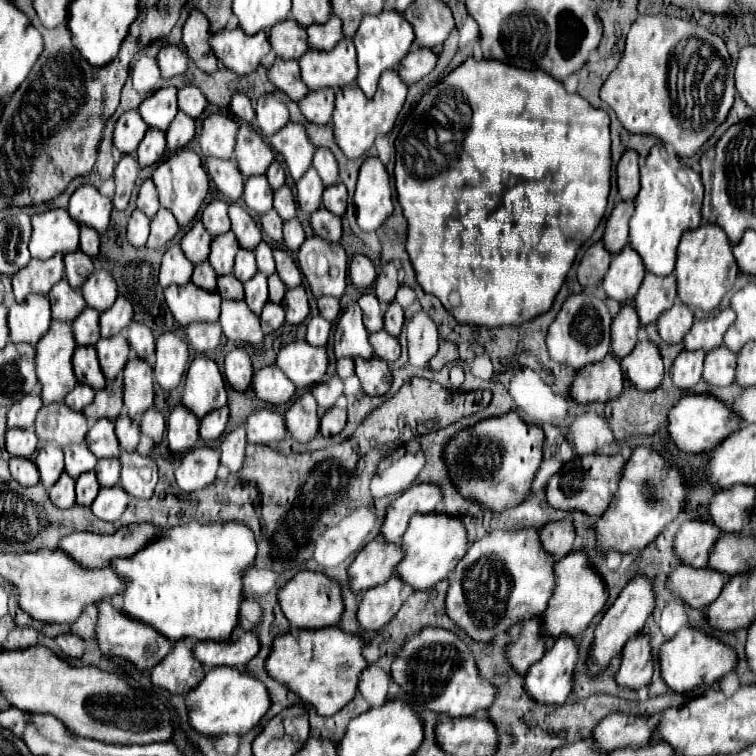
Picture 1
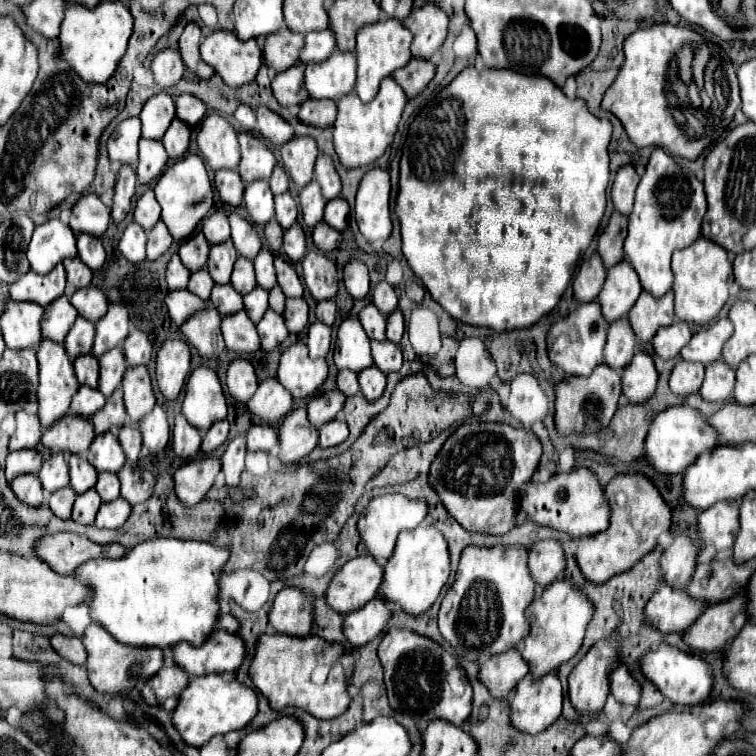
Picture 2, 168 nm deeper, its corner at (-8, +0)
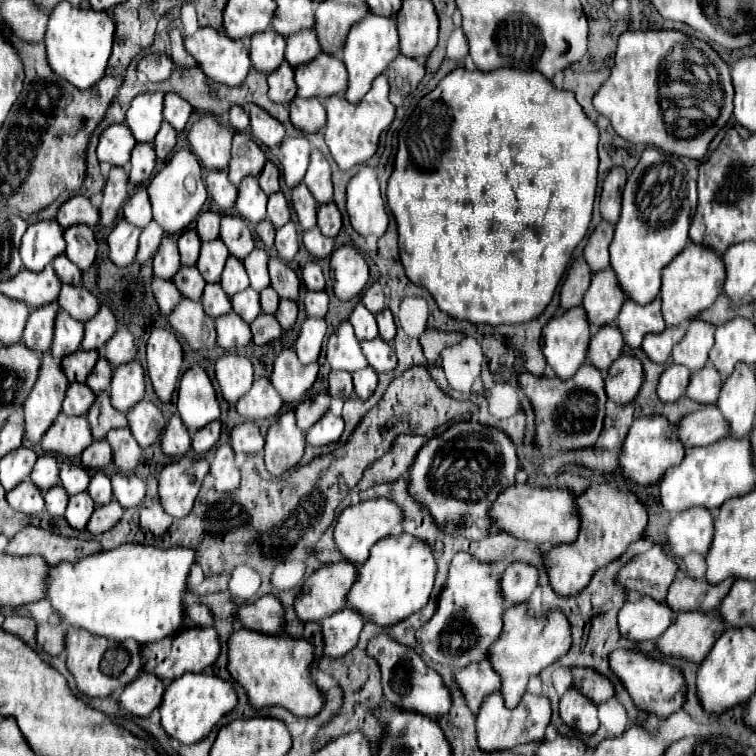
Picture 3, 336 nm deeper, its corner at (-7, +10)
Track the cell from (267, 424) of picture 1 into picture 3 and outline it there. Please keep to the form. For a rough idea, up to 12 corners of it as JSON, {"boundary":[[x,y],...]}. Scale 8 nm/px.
{"boundary":[[252,421],[232,429],[236,453],[262,453],[264,435]]}

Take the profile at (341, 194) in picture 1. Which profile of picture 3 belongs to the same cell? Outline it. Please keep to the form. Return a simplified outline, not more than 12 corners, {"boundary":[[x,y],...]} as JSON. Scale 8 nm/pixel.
{"boundary":[[334,201],[318,207],[318,227],[338,235],[342,215]]}

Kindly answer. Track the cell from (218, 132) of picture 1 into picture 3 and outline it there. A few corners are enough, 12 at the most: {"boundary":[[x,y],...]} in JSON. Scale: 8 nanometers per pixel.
{"boundary":[[204,113],[190,129],[206,169],[226,169],[234,131]]}

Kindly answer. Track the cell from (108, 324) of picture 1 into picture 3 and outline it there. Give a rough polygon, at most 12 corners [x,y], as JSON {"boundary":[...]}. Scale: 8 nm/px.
{"boundary":[[108,305],[84,323],[82,349],[102,349],[118,321]]}

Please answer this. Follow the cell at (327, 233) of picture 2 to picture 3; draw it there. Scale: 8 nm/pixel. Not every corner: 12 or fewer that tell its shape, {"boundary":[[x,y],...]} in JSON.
{"boundary":[[318,227],[304,231],[304,245],[314,257],[326,257],[334,239]]}

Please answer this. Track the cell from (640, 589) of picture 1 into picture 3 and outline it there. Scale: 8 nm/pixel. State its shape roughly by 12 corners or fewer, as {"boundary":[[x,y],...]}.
{"boundary":[[576,685],[560,699],[560,719],[590,735],[600,725],[598,705]]}

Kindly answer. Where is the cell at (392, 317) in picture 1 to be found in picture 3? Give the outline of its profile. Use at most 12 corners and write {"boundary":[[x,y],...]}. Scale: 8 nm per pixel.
{"boundary":[[386,307],[376,315],[380,337],[392,341],[396,323],[392,311]]}

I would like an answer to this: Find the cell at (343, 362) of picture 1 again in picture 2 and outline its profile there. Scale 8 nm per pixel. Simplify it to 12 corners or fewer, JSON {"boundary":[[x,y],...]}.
{"boundary":[[341,371],[337,389],[347,397],[359,391],[357,373]]}

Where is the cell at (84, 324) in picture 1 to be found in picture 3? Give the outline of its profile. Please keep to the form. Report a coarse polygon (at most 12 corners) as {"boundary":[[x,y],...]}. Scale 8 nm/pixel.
{"boundary":[[60,311],[54,327],[52,355],[64,359],[78,351],[84,323]]}

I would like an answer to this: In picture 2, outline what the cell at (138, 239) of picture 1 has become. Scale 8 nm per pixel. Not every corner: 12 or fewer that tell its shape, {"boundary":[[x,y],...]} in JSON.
{"boundary":[[133,221],[117,247],[129,263],[145,261],[147,233]]}

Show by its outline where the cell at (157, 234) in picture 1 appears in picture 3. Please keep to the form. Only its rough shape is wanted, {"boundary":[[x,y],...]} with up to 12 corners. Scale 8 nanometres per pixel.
{"boundary":[[152,221],[142,229],[136,261],[146,263],[158,251],[164,229]]}

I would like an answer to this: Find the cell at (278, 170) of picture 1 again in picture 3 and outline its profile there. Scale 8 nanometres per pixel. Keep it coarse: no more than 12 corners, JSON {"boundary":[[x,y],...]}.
{"boundary":[[268,161],[260,187],[268,195],[280,189],[280,169]]}

